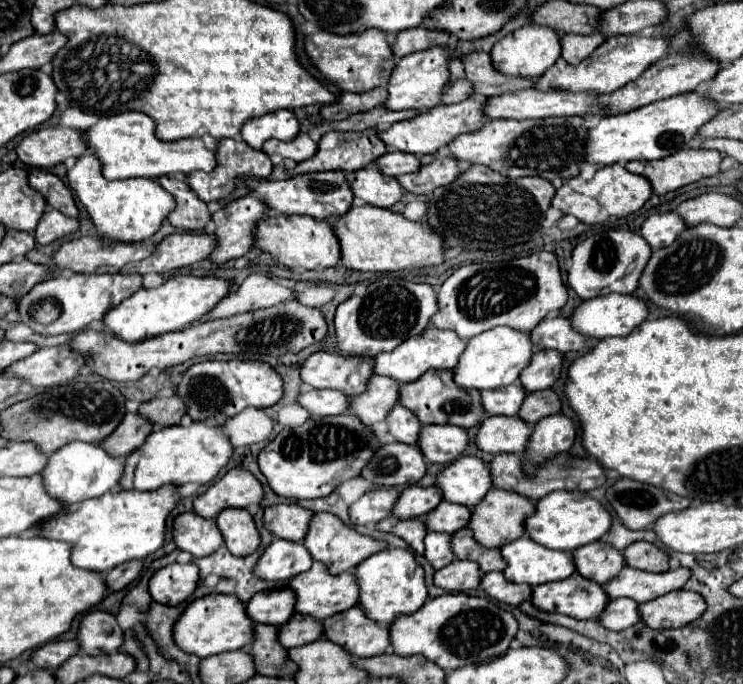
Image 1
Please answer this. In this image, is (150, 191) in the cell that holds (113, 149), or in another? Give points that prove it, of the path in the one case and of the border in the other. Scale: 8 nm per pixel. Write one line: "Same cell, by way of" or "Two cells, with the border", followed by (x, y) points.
Two cells, with the border (88, 148), (93, 150), (94, 156), (101, 162), (103, 177), (109, 181), (132, 178), (154, 179)

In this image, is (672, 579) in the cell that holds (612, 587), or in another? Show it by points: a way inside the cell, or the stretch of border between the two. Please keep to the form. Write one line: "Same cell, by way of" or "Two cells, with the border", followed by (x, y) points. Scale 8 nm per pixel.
Same cell, by way of (641, 578)

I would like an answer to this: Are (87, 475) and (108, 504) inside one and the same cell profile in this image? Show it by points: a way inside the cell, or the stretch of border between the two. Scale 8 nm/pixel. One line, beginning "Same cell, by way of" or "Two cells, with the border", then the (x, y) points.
Two cells, with the border (65, 507), (73, 507), (74, 504), (85, 502), (87, 499), (101, 498), (103, 495), (108, 494), (109, 491), (119, 489)

